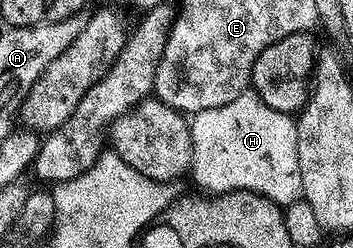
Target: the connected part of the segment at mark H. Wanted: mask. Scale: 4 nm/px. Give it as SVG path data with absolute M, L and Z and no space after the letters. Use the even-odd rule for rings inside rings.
M244 93L233 97L233 101L229 101L220 107L210 107L204 111L194 112L190 116L191 125L191 169L190 178L195 178L195 183L200 187L200 192L210 193L212 196L226 195L228 192L251 192L254 195L263 196L271 200L272 203L280 205L291 205L300 198L303 186L301 185L301 173L299 172L299 162L297 161L297 129L295 128L296 120L287 116L286 110L274 111L273 108L265 105L259 100L258 95L254 93Z

